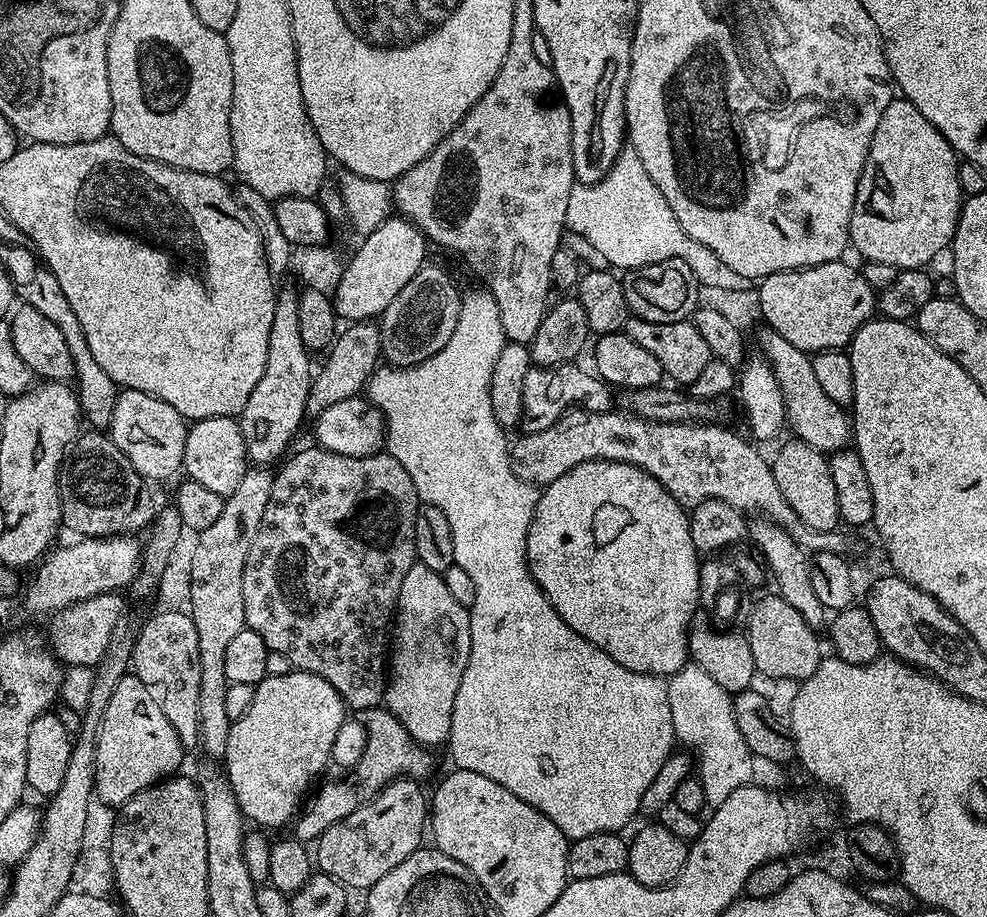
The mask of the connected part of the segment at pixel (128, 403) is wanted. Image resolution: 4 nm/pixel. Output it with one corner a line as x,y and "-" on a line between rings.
126,388
116,397
110,435
118,450
130,458
130,466
134,466
136,473
152,482
168,480
183,469
189,427
189,421
170,402
162,402
162,398
154,398
142,390

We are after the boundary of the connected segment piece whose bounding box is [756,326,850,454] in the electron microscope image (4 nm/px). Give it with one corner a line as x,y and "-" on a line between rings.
760,326
756,340
760,343
759,355
768,361
778,378
778,386
784,395
784,418
787,427
792,427
791,435
825,454
840,451
850,440
850,416
845,405
833,402
822,391
822,385
814,374
812,356
782,338
778,330
767,326

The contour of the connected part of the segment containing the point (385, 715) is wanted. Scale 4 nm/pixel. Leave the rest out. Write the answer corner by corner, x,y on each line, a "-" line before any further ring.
387,707
368,708
359,713
358,719
364,723
364,749
356,760
356,773
341,784
322,785
320,793
312,801
307,801
306,807
294,820
294,836
301,842
319,840
323,832
330,830
330,826
358,810
367,800
374,799
392,781
411,778
420,782
423,781
423,776
432,772
432,756
428,753
431,751
414,738
410,738
406,726
402,726
402,722
398,722
398,718
394,718
394,714
389,712

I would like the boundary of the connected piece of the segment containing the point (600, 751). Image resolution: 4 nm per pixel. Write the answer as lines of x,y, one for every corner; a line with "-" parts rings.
476,286
473,292
465,291
460,297
460,313
458,326
454,326
454,334
450,334
450,342
434,354
434,358
426,358
426,362
415,364
409,368
393,368
391,366
377,367
366,385
366,396
373,408
377,408
384,415
384,431
386,433
386,451
402,466
406,466
406,474
410,474
410,482
414,482
414,490
420,495
424,504
430,504
442,510
450,524
450,534
453,536
453,558
455,564
462,566
466,574
474,582
474,602
469,611
470,618
470,658
466,670
462,674
462,682
458,686
458,694
454,698
454,714
452,725
447,738
446,749
452,755
453,765
462,770
474,770
474,774
482,774
510,790
522,802
534,806
569,841
587,838
590,834
603,832
620,832
641,811
640,803
643,794
650,787
650,782
657,777
658,770
666,762
668,756
674,752
674,722
670,722
670,694
668,680
662,676
651,676
634,670
626,670
610,654
606,654
598,646
594,646
582,634
570,630
566,622
554,610
538,582
532,577
528,569
528,531
530,522
534,518
534,510
540,501
541,489
530,482
522,482
512,469
510,455
510,440
505,429
498,426
494,418
494,410
490,406
490,374
494,374
494,362
498,362
498,354
502,354
505,346
502,318
498,318
498,302
483,287

